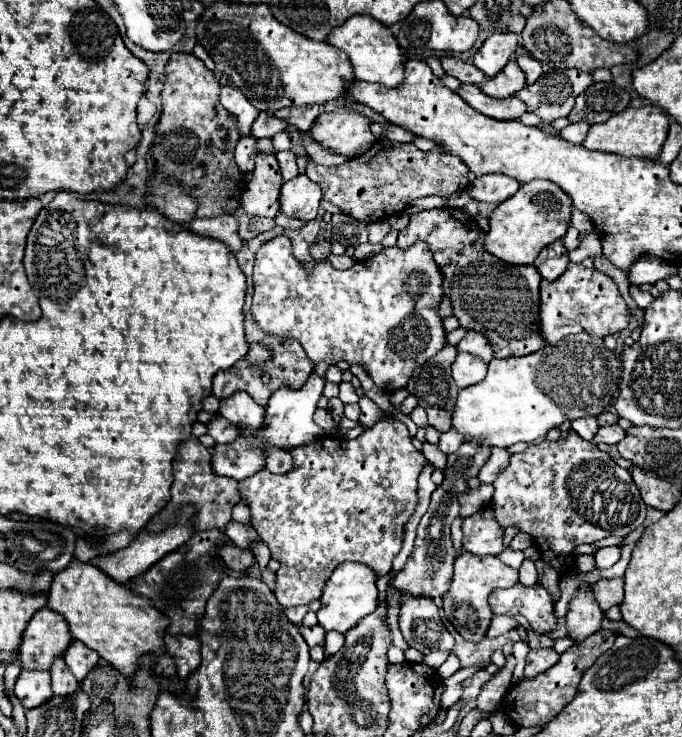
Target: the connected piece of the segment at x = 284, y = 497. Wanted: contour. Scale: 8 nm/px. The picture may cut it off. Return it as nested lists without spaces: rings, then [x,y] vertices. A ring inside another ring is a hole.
[[[395,417],[393,419],[385,419],[385,421],[377,421],[371,429],[363,431],[357,439],[351,439],[349,441],[349,439],[339,439],[339,437],[321,437],[315,443],[309,443],[309,445],[303,445],[303,447],[293,449],[291,455],[293,455],[295,467],[287,475],[271,475],[267,469],[261,469],[257,475],[253,475],[249,479],[243,479],[239,483],[239,493],[249,503],[251,521],[253,521],[259,537],[267,543],[267,547],[271,551],[271,557],[281,563],[281,567],[277,571],[277,589],[275,589],[277,601],[283,607],[295,607],[295,605],[307,605],[307,603],[319,599],[323,595],[323,585],[327,583],[327,579],[331,577],[331,573],[335,571],[335,567],[339,563],[343,563],[343,561],[359,561],[359,563],[369,565],[379,577],[387,575],[391,571],[391,561],[401,551],[403,535],[405,535],[405,525],[407,525],[409,517],[413,515],[413,511],[417,507],[417,477],[419,477],[419,473],[423,469],[423,463],[425,463],[423,453],[419,453],[413,447],[405,423],[399,421],[399,419],[395,419]]]

